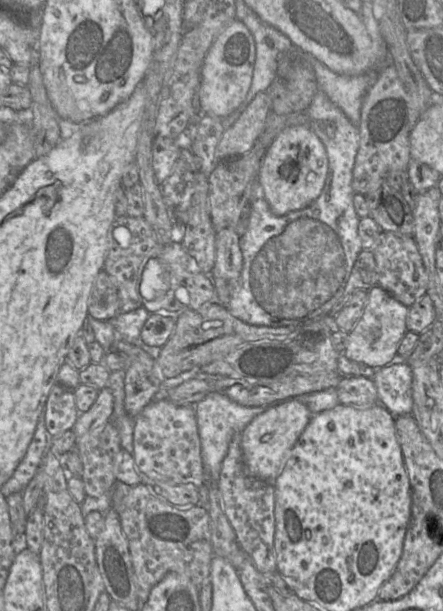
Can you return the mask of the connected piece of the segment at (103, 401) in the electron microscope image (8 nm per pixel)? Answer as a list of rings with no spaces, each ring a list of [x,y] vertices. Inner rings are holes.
[[[106,386],[99,391],[99,394],[93,403],[93,405],[86,411],[81,412],[72,428],[75,436],[76,436],[76,449],[77,449],[77,440],[81,438],[83,435],[96,429],[97,427],[107,423],[110,421],[111,415],[113,412],[113,395],[110,389]]]

